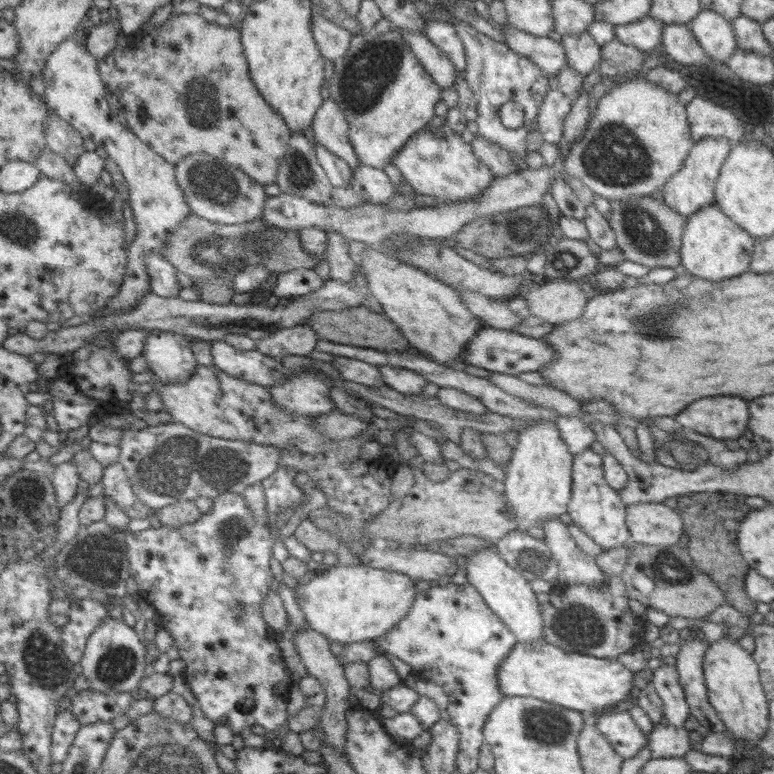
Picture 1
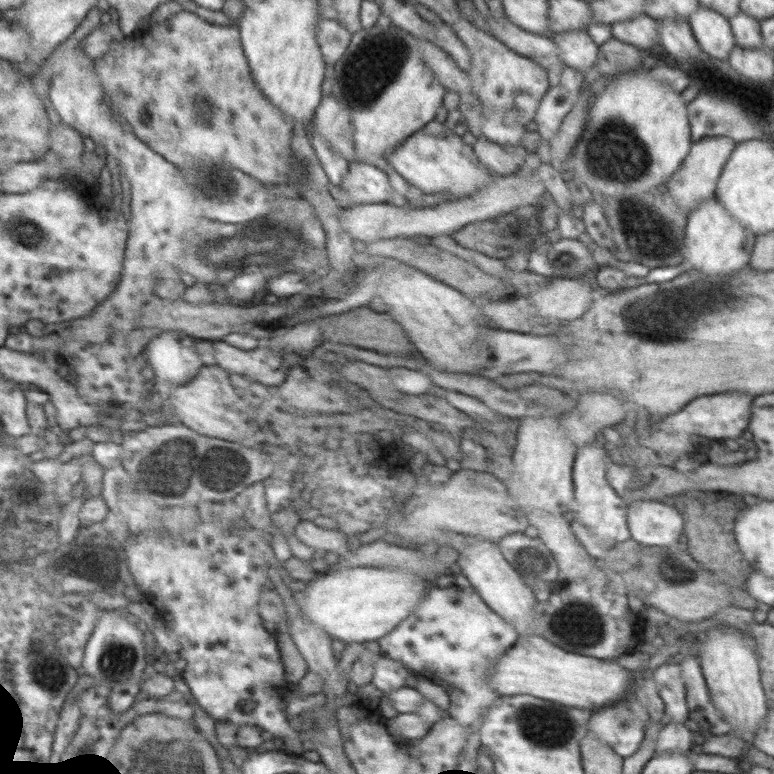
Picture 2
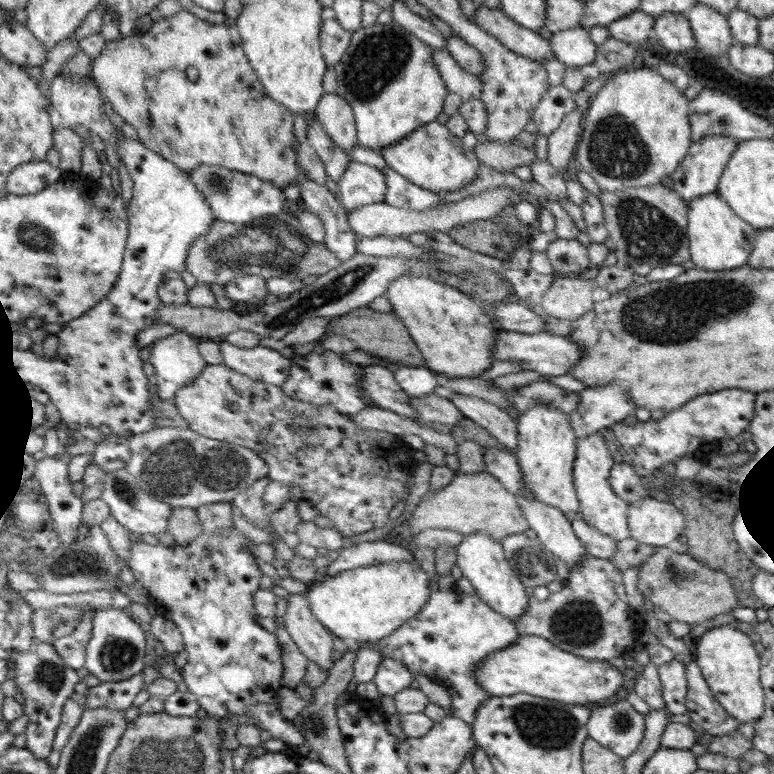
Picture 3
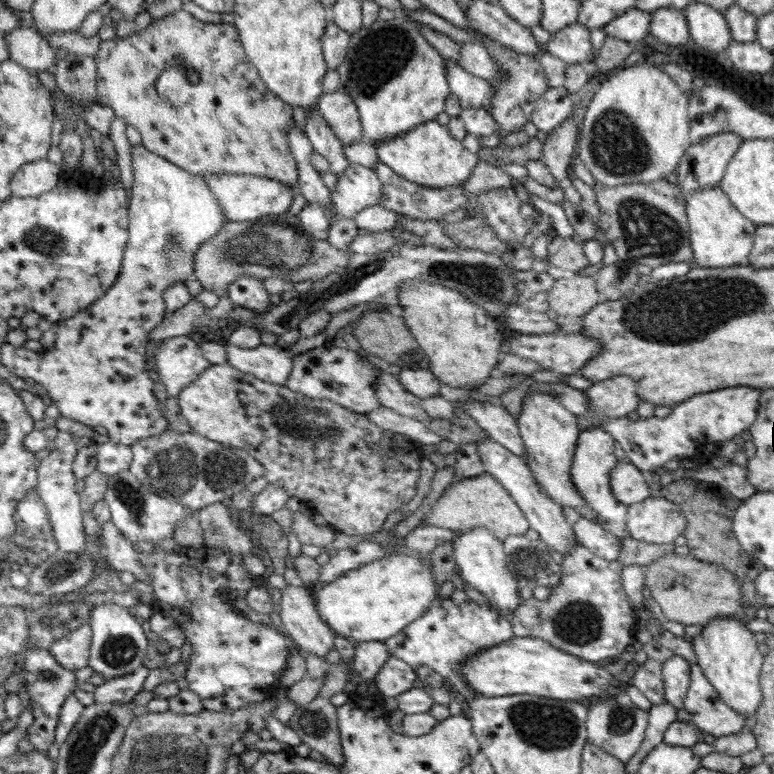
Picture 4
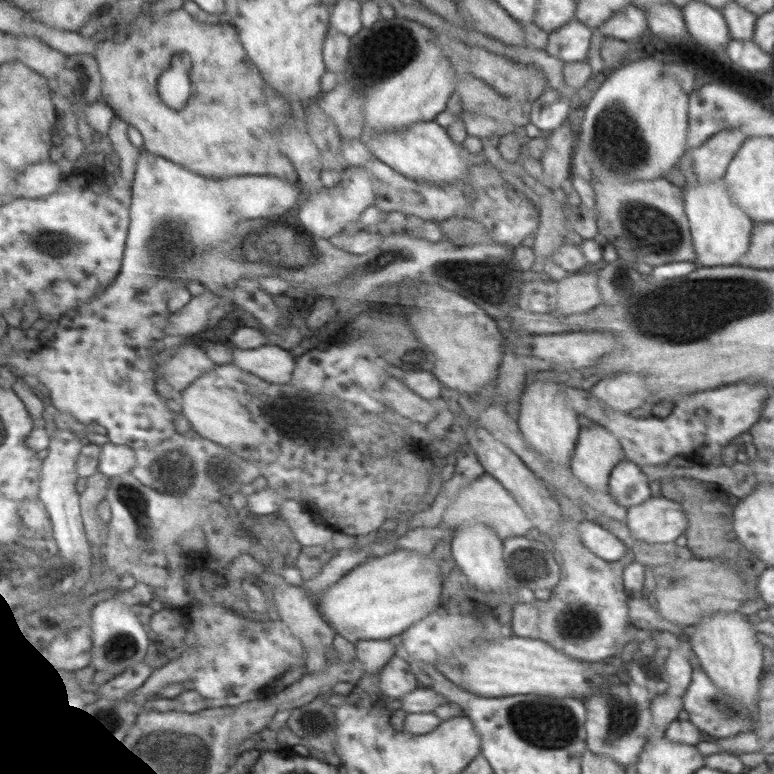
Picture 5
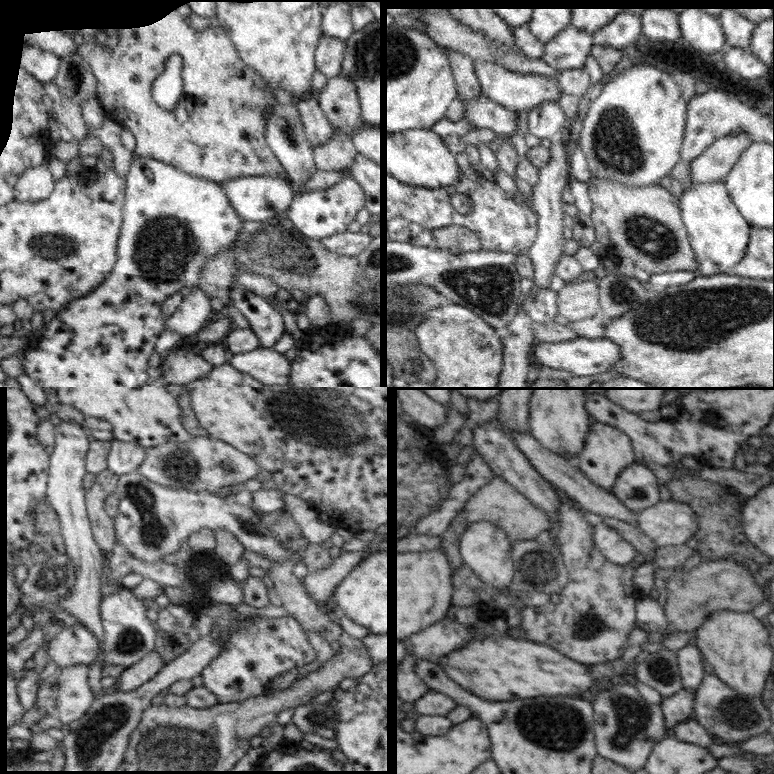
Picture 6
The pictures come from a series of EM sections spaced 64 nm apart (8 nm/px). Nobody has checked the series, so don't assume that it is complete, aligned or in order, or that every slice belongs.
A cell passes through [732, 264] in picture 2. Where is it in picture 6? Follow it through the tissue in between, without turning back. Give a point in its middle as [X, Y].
[720, 234]

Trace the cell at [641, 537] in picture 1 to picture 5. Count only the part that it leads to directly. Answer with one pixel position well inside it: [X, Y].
[660, 520]

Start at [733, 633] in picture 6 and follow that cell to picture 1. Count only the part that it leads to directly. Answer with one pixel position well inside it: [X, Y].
[732, 679]

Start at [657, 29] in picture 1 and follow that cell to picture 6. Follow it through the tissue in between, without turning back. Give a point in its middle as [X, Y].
[626, 28]

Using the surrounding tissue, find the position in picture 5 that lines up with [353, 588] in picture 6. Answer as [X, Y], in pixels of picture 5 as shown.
[347, 592]

